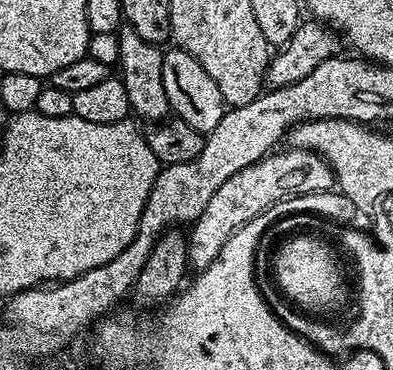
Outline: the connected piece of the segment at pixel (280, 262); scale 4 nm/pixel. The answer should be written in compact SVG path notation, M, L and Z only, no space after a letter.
M294 235L274 255L274 279L291 304L310 313L326 313L342 295L342 271L326 243L310 235Z

